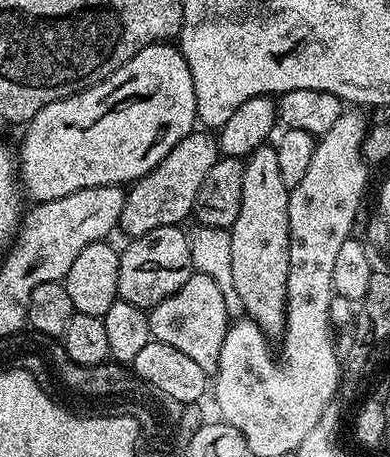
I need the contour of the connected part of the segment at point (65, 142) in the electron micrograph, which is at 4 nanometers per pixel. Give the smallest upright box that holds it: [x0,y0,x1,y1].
[17,42,197,203]

